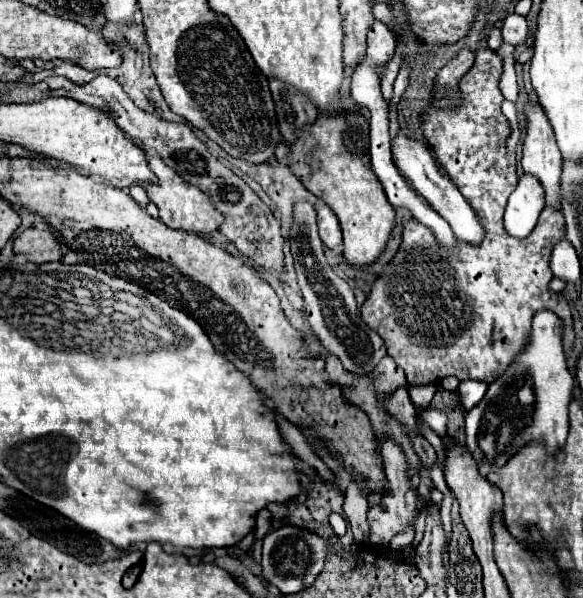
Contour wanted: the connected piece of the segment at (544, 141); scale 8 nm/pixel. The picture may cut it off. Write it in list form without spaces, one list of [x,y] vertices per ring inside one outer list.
[[[526,103],[524,113],[528,117],[528,127],[526,127],[526,139],[524,139],[524,147],[522,147],[522,161],[520,161],[522,169],[524,169],[524,173],[538,177],[538,181],[542,183],[544,193],[546,193],[546,205],[562,211],[562,203],[560,203],[562,193],[558,191],[560,175],[562,175],[562,155],[556,147],[552,127],[550,127],[550,123],[538,103]]]

